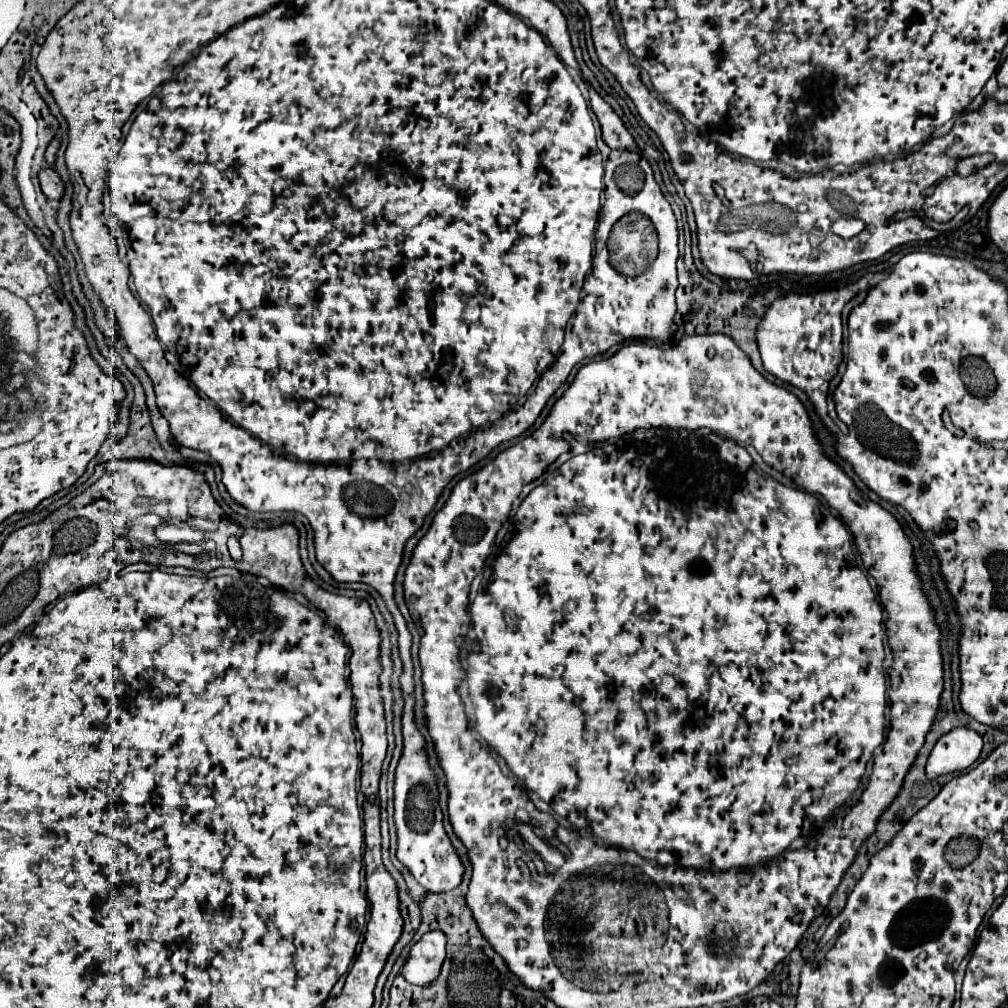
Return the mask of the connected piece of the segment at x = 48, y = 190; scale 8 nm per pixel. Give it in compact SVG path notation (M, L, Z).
M51 167L41 169L39 171L39 183L41 183L41 189L43 189L47 199L53 199L53 201L61 199L61 195L63 195L63 181L55 173L55 169L51 169Z

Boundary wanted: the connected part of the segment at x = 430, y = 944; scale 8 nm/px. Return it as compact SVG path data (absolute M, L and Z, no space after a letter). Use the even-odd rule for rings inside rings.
M439 929L425 933L409 953L409 959L405 963L405 979L415 985L427 985L435 981L443 961L445 961L445 945L447 935Z

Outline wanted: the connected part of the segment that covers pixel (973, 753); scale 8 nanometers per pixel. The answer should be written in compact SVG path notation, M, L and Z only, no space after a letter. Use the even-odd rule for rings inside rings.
M957 727L935 743L929 761L927 761L927 777L935 779L943 773L953 773L953 771L965 771L971 767L981 753L983 741L981 735L973 729Z

